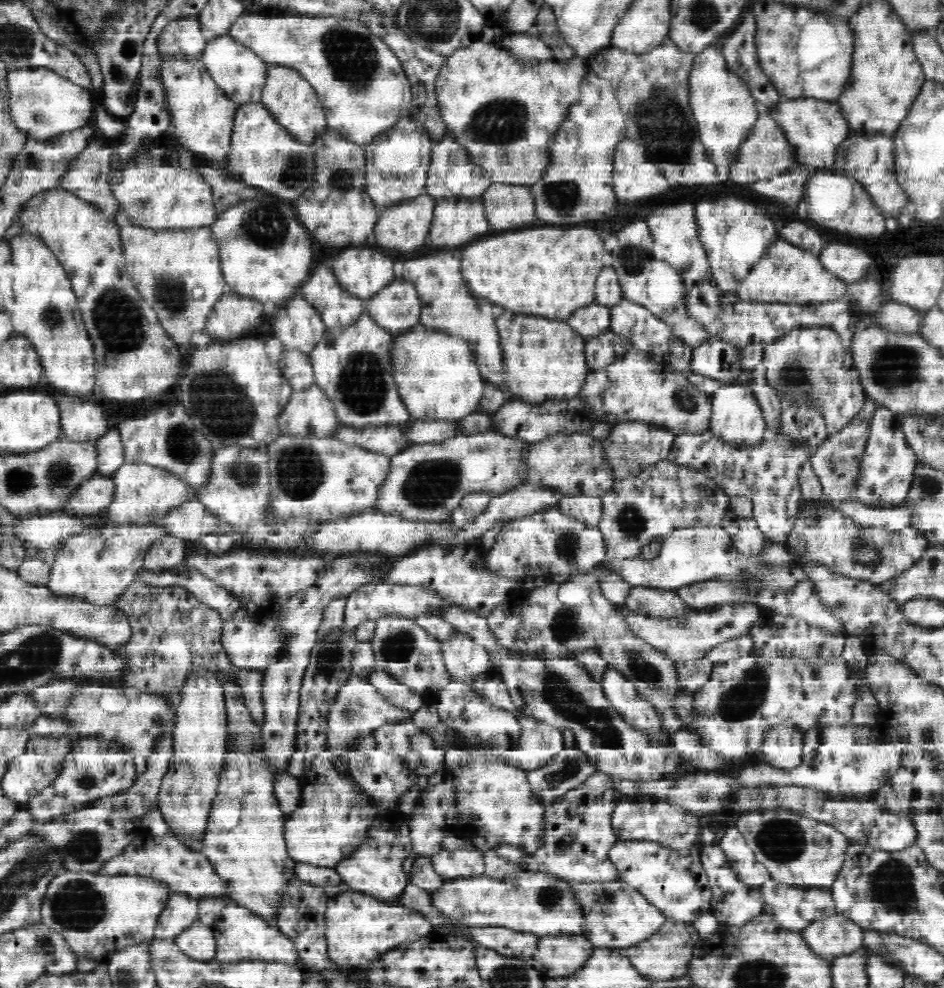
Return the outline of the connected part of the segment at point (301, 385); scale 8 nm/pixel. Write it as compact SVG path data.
M285 350L281 354L280 365L283 376L290 380L293 392L300 392L315 384L314 368L311 366L309 355L300 350Z

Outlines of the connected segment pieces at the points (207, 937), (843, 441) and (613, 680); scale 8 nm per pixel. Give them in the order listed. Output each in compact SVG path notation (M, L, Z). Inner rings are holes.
M200 922L192 923L191 927L182 931L175 939L179 949L194 960L212 960L216 952L215 932Z
M868 397L864 408L854 416L852 423L842 428L837 434L830 434L829 438L814 450L814 454L810 455L809 462L820 479L823 496L827 500L834 500L835 507L844 500L855 500L853 486L859 473L861 457L864 456L865 444L869 440L872 417L878 407L882 406Z
M614 665L605 668L600 682L607 699L614 705L616 711L626 717L628 723L640 729L650 729L652 733L660 733L660 735L665 732L658 720L656 710L653 710L648 701L642 699L631 681Z

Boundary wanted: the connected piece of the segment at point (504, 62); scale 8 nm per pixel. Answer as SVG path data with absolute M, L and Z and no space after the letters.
M475 40L471 42L466 48L459 48L455 50L450 56L447 56L444 66L440 69L438 76L436 77L436 91L435 95L442 120L445 122L447 132L451 131L452 135L460 141L463 145L466 145L468 153L472 156L472 162L476 166L480 166L486 176L493 183L500 184L520 184L520 185L533 185L536 182L540 182L543 179L544 171L550 166L550 144L554 140L554 133L559 124L562 124L569 106L580 98L580 83L584 80L587 70L586 57L574 56L568 60L556 61L556 60L531 60L528 58L520 58L510 50L501 48L497 44L488 44L486 41Z

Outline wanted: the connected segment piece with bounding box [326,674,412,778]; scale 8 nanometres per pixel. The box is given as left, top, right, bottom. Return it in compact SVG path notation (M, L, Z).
M354 674L349 676L347 684L342 686L336 693L334 702L327 712L327 754L335 756L334 763L336 770L350 777L346 761L342 761L342 756L346 754L346 746L352 746L356 740L364 738L366 734L384 726L386 723L400 723L410 720L410 712L402 710L399 705L391 704L386 696L382 696L377 688L374 688L368 680Z

